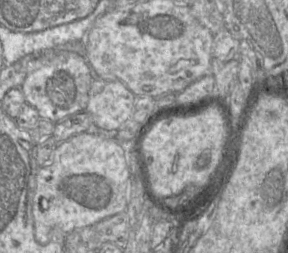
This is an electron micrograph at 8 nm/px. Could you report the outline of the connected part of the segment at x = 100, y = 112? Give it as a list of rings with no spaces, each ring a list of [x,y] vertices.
[[[95,77],[90,90],[85,111],[88,112],[97,128],[107,131],[117,130],[131,115],[136,95],[121,81],[107,81]]]

